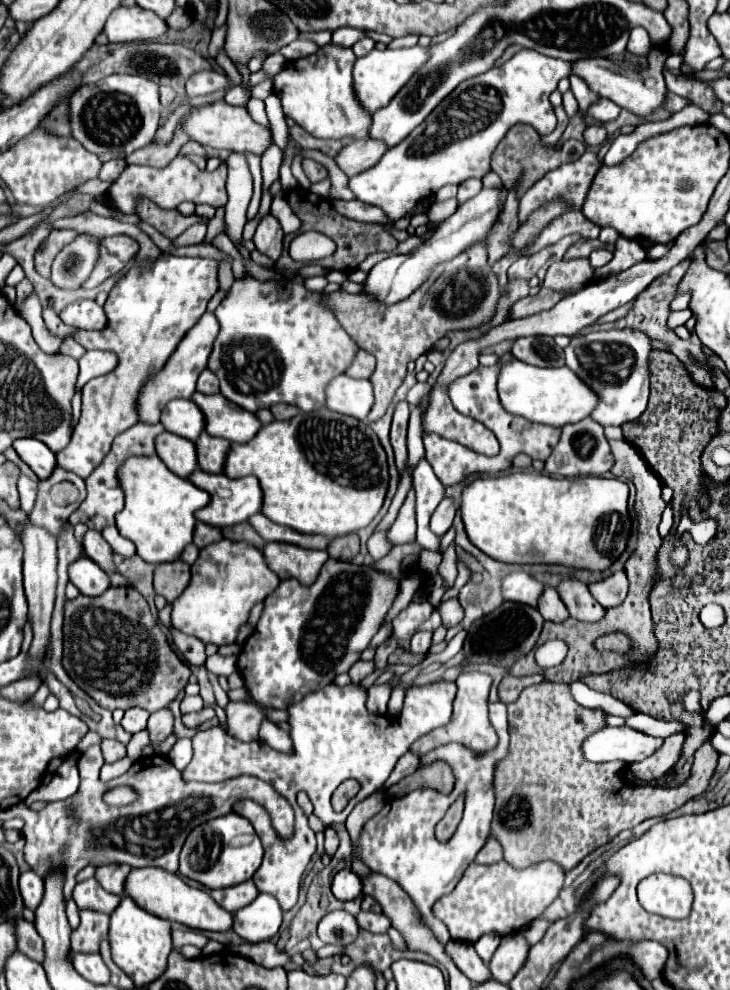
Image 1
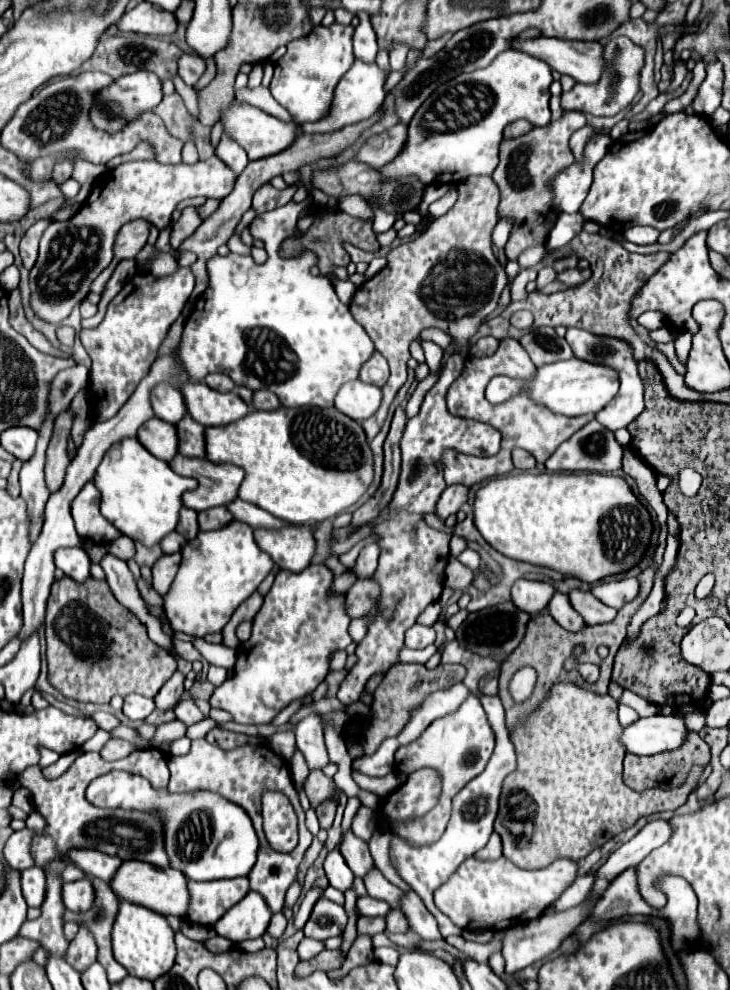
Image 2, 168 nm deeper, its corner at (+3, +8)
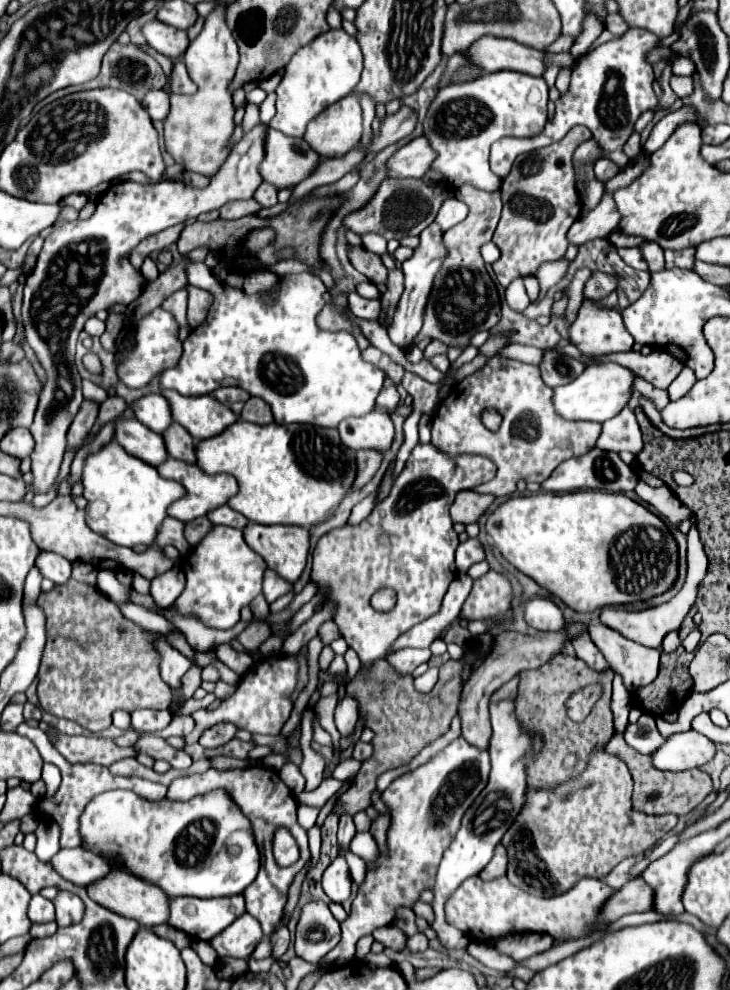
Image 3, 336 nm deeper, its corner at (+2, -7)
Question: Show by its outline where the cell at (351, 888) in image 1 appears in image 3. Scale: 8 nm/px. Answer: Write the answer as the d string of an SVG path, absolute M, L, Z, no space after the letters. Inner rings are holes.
M338 855L324 871L322 887L334 903L344 903L350 897L350 885L352 885L352 877L348 871L348 865L344 857Z

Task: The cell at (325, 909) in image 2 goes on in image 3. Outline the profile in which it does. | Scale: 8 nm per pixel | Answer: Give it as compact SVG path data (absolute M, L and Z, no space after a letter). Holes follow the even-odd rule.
M308 901L296 927L296 955L308 963L318 963L340 941L340 923L324 901Z

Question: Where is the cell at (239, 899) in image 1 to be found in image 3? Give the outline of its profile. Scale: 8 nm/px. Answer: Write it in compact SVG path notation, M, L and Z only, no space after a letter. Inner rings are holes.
M174 897L170 899L170 919L168 925L188 933L194 939L210 941L214 935L224 931L244 913L244 897Z

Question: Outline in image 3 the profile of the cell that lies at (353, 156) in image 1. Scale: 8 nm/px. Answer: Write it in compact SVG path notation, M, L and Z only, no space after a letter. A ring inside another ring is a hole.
M416 137L404 147L400 147L388 161L390 177L394 179L420 179L432 167L436 151L432 151L426 137Z

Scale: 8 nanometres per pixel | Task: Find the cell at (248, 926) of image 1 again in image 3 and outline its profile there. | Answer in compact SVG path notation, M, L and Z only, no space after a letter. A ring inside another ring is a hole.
M244 913L240 919L236 919L236 923L232 923L232 927L226 927L220 935L212 937L210 945L220 959L246 959L252 955L254 947L262 941L262 937L264 933L260 929L260 923L250 913Z

